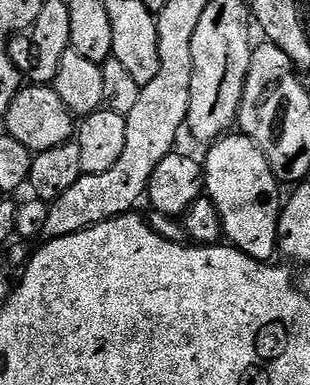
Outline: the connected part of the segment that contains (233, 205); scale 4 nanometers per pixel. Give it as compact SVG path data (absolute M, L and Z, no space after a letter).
M228 133L210 144L205 159L205 195L213 201L217 213L223 222L223 234L226 242L238 251L244 251L259 263L274 260L279 251L279 215L283 211L284 196L279 196L281 184L269 169L269 161L261 153L261 149L242 133Z

